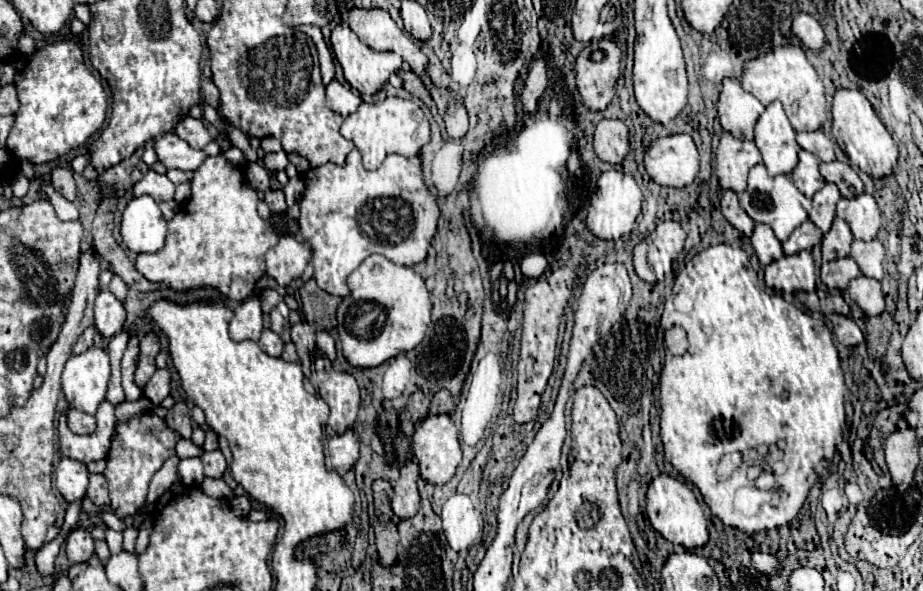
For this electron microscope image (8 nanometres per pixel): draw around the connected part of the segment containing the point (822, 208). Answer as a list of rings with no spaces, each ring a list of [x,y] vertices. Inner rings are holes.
[[[826,182],[824,188],[820,188],[814,196],[812,196],[812,210],[810,210],[810,220],[822,230],[828,232],[830,224],[834,220],[834,212],[836,212],[836,202],[840,198],[840,192],[836,188],[836,184]]]

